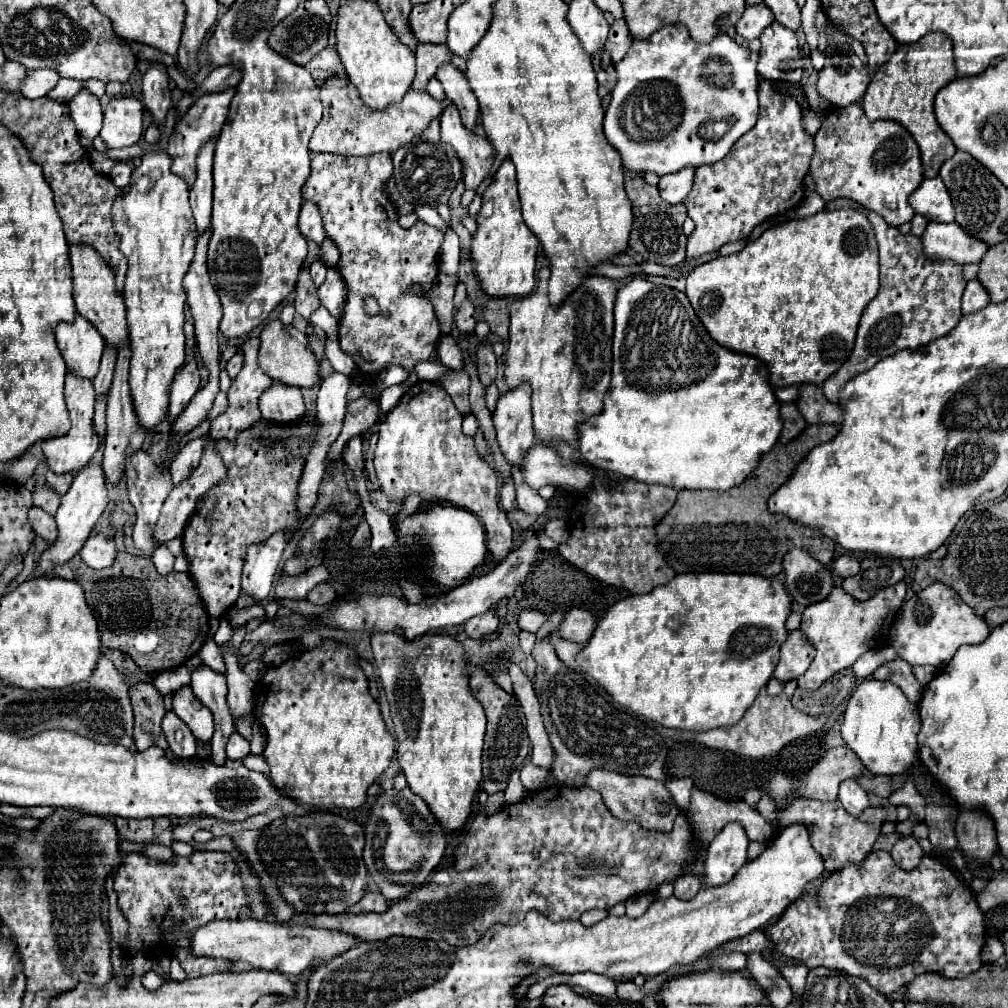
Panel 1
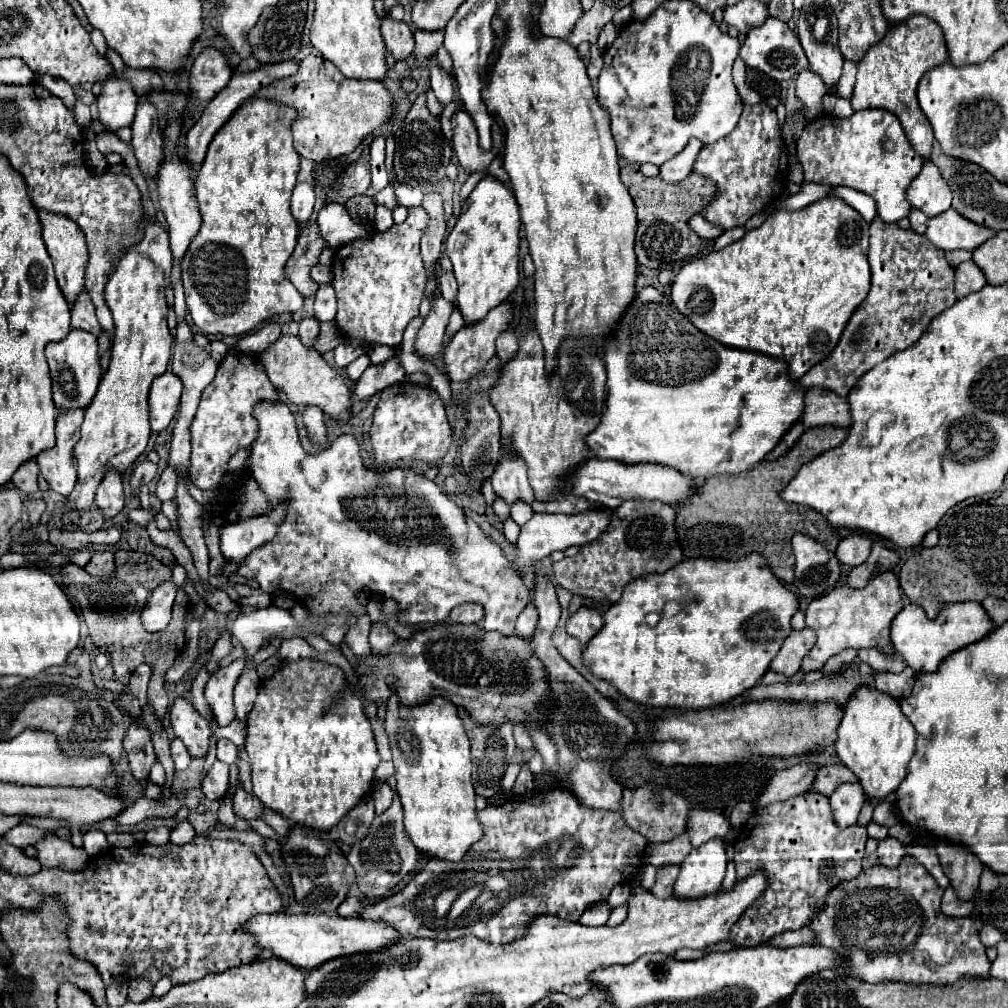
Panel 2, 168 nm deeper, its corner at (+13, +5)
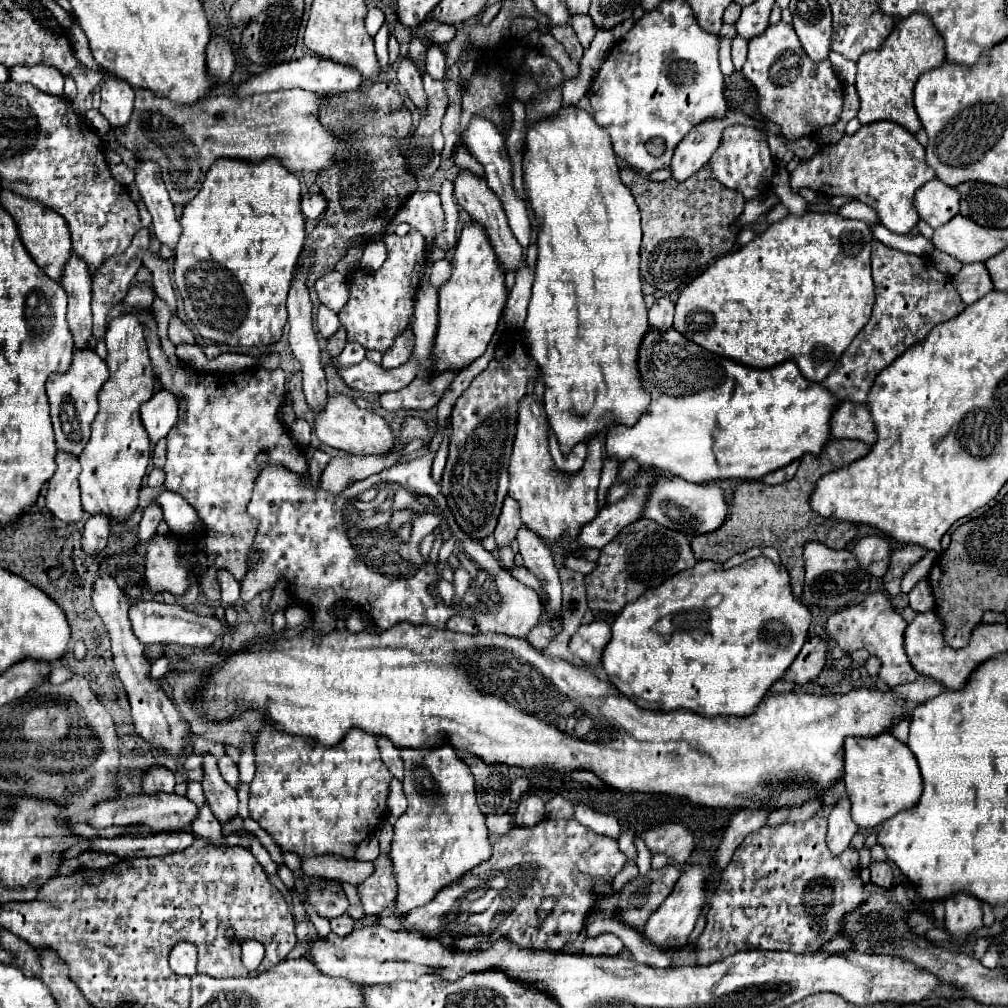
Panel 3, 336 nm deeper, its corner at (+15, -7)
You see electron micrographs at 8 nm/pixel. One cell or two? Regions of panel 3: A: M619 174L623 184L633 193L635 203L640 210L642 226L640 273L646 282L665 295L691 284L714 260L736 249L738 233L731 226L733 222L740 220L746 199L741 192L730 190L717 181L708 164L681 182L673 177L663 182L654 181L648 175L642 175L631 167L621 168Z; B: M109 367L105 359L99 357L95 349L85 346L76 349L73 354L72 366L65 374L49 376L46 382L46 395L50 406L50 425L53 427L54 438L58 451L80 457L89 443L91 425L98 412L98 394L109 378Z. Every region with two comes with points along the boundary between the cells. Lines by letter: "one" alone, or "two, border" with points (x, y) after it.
A: one
B: one

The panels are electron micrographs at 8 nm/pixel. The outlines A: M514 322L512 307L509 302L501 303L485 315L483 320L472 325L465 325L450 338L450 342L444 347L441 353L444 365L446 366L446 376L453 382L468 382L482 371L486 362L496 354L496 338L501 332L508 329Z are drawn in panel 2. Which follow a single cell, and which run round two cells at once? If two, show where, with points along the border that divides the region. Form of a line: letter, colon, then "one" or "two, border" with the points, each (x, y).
A: one

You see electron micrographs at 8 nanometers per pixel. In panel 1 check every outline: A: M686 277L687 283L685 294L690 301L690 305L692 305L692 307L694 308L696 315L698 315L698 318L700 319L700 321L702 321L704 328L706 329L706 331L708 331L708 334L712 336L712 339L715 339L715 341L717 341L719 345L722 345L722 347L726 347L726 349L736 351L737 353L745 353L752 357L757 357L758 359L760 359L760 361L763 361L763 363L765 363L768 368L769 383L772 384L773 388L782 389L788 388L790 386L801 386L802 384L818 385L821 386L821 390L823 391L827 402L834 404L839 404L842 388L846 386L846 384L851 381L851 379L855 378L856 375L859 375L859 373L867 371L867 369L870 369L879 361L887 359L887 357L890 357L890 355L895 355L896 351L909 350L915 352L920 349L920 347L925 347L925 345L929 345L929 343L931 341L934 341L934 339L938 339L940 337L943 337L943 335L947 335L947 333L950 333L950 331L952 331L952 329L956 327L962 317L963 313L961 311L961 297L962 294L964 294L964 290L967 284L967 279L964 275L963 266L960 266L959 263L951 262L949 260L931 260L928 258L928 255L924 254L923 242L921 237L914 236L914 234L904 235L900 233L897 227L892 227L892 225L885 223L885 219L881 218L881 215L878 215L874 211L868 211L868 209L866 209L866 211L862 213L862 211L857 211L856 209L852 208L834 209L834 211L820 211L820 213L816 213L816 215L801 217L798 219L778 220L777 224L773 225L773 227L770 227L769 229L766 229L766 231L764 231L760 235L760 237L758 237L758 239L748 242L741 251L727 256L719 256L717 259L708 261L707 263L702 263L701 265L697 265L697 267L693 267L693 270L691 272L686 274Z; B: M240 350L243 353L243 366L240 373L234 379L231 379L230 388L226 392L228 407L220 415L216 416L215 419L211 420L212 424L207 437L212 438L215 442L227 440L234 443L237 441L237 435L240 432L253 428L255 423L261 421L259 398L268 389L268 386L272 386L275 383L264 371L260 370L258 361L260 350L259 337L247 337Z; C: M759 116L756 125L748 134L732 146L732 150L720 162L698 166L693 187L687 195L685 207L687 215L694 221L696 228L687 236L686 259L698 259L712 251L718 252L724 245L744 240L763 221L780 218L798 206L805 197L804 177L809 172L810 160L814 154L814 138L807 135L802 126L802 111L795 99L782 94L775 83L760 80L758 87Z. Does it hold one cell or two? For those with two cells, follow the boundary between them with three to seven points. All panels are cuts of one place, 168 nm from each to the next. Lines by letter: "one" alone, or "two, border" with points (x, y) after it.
A: two, border (865, 212), (873, 228), (878, 249), (878, 290), (861, 312), (849, 356), (821, 385)
B: one
C: one

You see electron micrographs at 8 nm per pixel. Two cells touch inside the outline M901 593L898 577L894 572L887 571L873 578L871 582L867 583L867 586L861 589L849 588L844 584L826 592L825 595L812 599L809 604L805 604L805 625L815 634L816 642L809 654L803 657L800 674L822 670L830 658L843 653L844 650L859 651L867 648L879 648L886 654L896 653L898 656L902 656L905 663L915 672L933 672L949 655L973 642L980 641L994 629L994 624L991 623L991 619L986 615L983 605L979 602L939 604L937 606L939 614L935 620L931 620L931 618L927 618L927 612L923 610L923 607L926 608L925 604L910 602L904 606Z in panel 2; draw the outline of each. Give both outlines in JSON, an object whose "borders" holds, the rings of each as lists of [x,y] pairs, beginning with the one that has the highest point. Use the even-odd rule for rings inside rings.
{"borders":[[[[887,571],[861,589],[849,588],[844,584],[805,604],[805,625],[815,634],[816,642],[809,654],[803,657],[800,674],[822,670],[830,658],[848,649],[879,648],[886,654],[894,654],[889,631],[892,619],[904,607],[901,593],[898,577],[894,572]]],[[[920,602],[906,604],[892,619],[889,631],[894,653],[902,656],[905,663],[918,673],[937,670],[949,655],[973,642],[980,641],[994,629],[994,624],[979,602],[939,604],[937,606],[939,614],[935,620],[927,618],[927,612],[923,607],[926,608],[925,604]]]]}

